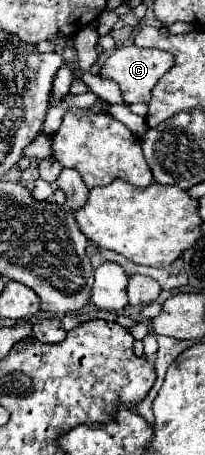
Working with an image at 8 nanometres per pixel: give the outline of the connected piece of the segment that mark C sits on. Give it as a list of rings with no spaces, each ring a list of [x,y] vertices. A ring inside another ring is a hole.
[[[135,44],[131,46],[121,46],[117,50],[113,50],[113,54],[103,62],[99,76],[103,80],[113,80],[119,84],[121,94],[125,104],[133,104],[133,102],[143,102],[147,104],[151,98],[151,90],[153,86],[159,82],[159,78],[175,64],[173,56],[169,52],[163,50],[147,50],[147,48],[137,48]]]

